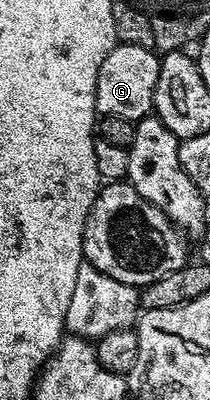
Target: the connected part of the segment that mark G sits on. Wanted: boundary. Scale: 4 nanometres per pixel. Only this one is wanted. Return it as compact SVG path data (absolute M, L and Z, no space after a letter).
M117 43L113 51L105 55L101 71L97 71L96 110L102 115L117 115L133 122L152 116L160 60L160 54L154 48Z

